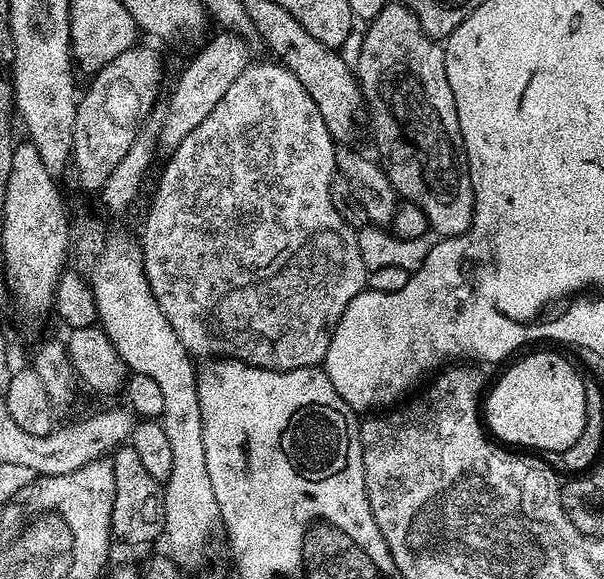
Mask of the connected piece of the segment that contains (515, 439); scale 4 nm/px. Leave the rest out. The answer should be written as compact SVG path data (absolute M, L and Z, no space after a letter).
M543 349L532 350L535 352L524 359L516 358L510 364L512 367L492 387L490 384L485 395L485 427L500 444L510 445L515 449L532 447L535 450L532 452L535 453L543 453L539 451L562 453L569 449L569 445L573 445L573 441L577 441L577 437L581 437L581 429L585 429L587 383L581 376L575 375L575 367L569 360L562 359L555 351L539 350Z

